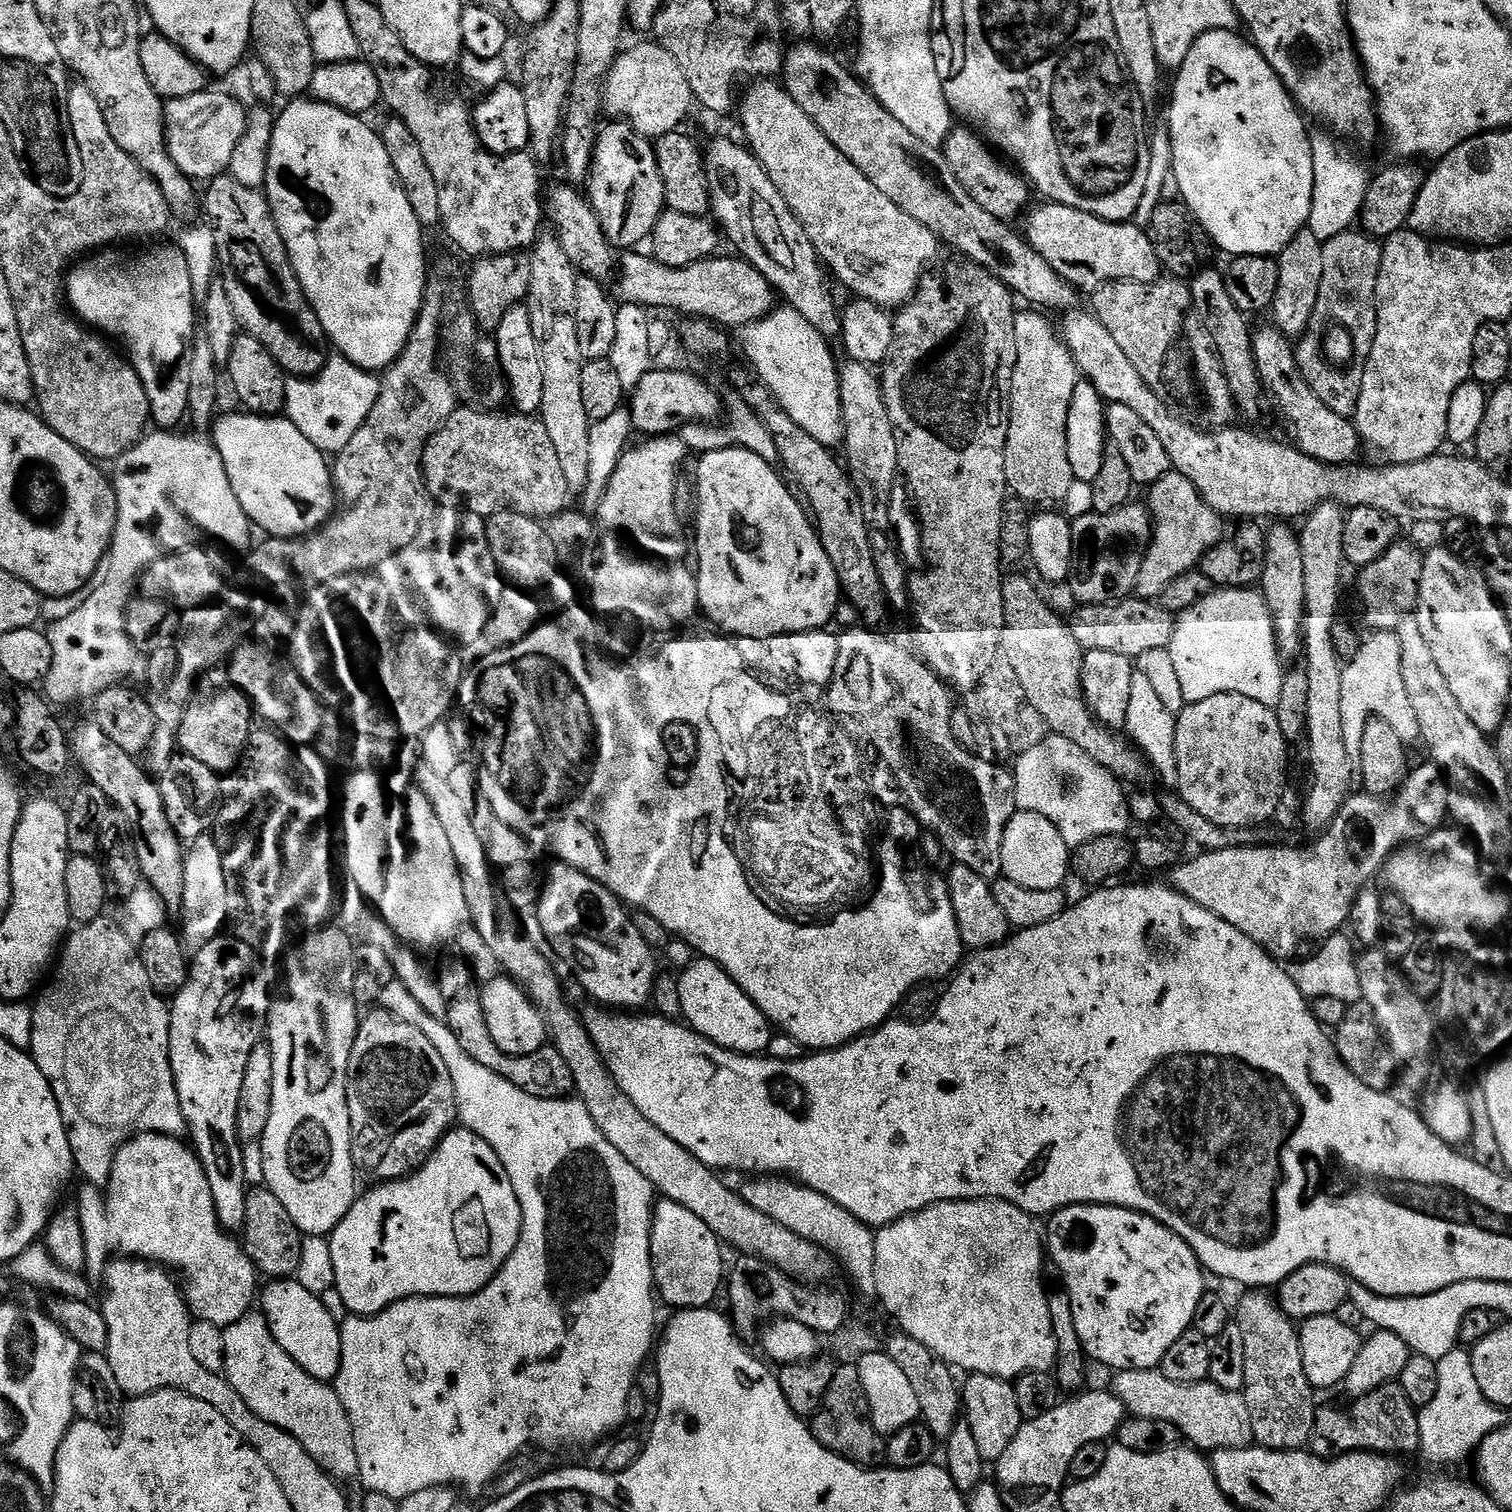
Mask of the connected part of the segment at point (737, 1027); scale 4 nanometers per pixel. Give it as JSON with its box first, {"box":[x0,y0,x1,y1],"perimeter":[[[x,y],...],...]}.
{"box":[676,959,774,1053],"perimeter":[[[693,959],[692,965],[679,973],[676,985],[678,998],[682,998],[683,1019],[692,1031],[731,1052],[767,1053],[768,1043],[774,1035],[772,1025],[762,1010],[754,1006],[751,998],[713,960]]]}

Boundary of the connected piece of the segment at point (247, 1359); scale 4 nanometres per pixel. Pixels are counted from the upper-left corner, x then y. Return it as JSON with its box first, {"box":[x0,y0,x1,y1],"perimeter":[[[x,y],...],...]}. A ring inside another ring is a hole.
{"box":[223,979,658,1501],"perimeter":[[[393,979],[390,986],[386,986],[386,990],[382,990],[380,999],[378,1001],[379,1007],[385,1012],[394,1014],[394,1018],[402,1018],[402,1022],[410,1022],[410,1026],[418,1026],[418,1030],[422,1030],[422,1034],[426,1034],[426,1038],[430,1038],[430,1042],[434,1045],[434,1050],[438,1050],[438,1054],[442,1056],[442,1062],[446,1062],[446,1070],[450,1072],[450,1082],[454,1084],[454,1094],[456,1095],[456,1115],[459,1123],[471,1130],[474,1134],[478,1134],[478,1138],[482,1138],[494,1150],[494,1154],[498,1154],[498,1158],[502,1162],[502,1166],[506,1166],[506,1174],[510,1174],[510,1182],[514,1186],[514,1194],[518,1194],[518,1206],[522,1206],[522,1218],[524,1225],[520,1231],[518,1238],[518,1246],[514,1246],[514,1254],[510,1254],[510,1258],[502,1266],[502,1270],[498,1270],[498,1274],[490,1283],[472,1296],[415,1296],[409,1300],[399,1300],[397,1304],[391,1304],[385,1312],[379,1312],[377,1316],[354,1316],[349,1315],[348,1321],[343,1321],[340,1324],[340,1341],[342,1342],[342,1362],[340,1369],[334,1381],[336,1392],[332,1389],[331,1383],[319,1380],[318,1378],[310,1378],[310,1374],[306,1374],[306,1370],[302,1370],[302,1366],[298,1366],[298,1362],[294,1362],[294,1358],[290,1358],[290,1354],[286,1354],[286,1350],[282,1350],[282,1346],[278,1346],[278,1342],[274,1338],[274,1334],[270,1334],[270,1326],[266,1322],[266,1318],[262,1314],[249,1314],[243,1316],[238,1322],[234,1322],[229,1328],[224,1329],[224,1341],[226,1342],[226,1362],[224,1363],[223,1375],[234,1386],[234,1390],[238,1390],[238,1394],[242,1394],[242,1398],[246,1402],[246,1406],[250,1406],[250,1410],[254,1410],[258,1414],[258,1418],[262,1418],[266,1422],[278,1426],[290,1434],[304,1447],[306,1454],[310,1454],[310,1458],[314,1458],[314,1462],[322,1465],[331,1476],[335,1476],[337,1481],[345,1482],[344,1480],[352,1480],[360,1472],[360,1480],[365,1484],[365,1489],[368,1492],[377,1492],[378,1494],[386,1494],[390,1498],[402,1501],[407,1496],[418,1494],[418,1490],[426,1490],[427,1488],[447,1488],[455,1486],[457,1489],[463,1490],[465,1488],[468,1492],[480,1492],[484,1487],[491,1485],[496,1477],[503,1472],[506,1465],[511,1462],[515,1456],[521,1455],[531,1444],[537,1444],[540,1448],[564,1448],[569,1444],[572,1448],[584,1448],[589,1446],[596,1446],[605,1438],[611,1437],[616,1427],[620,1423],[625,1423],[628,1420],[628,1411],[626,1410],[626,1402],[628,1396],[634,1391],[636,1382],[636,1375],[639,1370],[646,1364],[650,1353],[654,1348],[654,1341],[658,1336],[658,1324],[656,1328],[656,1306],[658,1307],[657,1297],[654,1295],[652,1266],[651,1266],[651,1228],[653,1222],[654,1189],[642,1174],[638,1174],[638,1170],[634,1170],[634,1166],[630,1166],[630,1162],[626,1162],[626,1158],[622,1158],[622,1154],[618,1154],[618,1150],[614,1150],[614,1146],[610,1146],[610,1142],[606,1142],[606,1138],[602,1134],[602,1130],[598,1130],[598,1126],[594,1126],[594,1118],[590,1118],[590,1114],[586,1110],[586,1106],[578,1098],[569,1098],[567,1100],[543,1100],[542,1098],[534,1098],[533,1096],[525,1096],[523,1092],[518,1090],[518,1086],[514,1086],[510,1082],[506,1082],[498,1074],[494,1074],[494,1070],[486,1070],[486,1066],[478,1066],[478,1062],[474,1062],[470,1058],[470,1054],[466,1054],[466,1050],[462,1050],[462,1046],[458,1046],[458,1038],[454,1038],[454,1034],[448,1025],[443,1020],[435,1020],[428,1016],[426,1010],[422,1010],[422,1006],[412,998],[412,995],[406,991],[406,987],[402,986],[402,982],[398,979]]]}

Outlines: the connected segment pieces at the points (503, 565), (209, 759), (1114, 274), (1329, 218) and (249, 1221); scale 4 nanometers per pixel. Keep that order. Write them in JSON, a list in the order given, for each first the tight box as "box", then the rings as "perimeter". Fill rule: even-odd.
[{"box":[486,512,561,590],"perimeter":[[[499,512],[487,517],[486,523],[488,525],[490,554],[494,554],[494,562],[500,567],[500,575],[504,577],[505,581],[511,582],[521,590],[536,590],[532,588],[543,589],[556,577],[561,562],[556,553],[554,542],[550,542],[548,529],[541,521],[517,512]]]},{"box":[176,670,254,774],"perimeter":[[[213,670],[199,677],[192,700],[182,714],[182,724],[176,739],[183,755],[210,766],[218,774],[227,774],[240,762],[248,747],[248,738],[254,731],[254,709],[252,701],[239,692],[227,671]]]},{"box":[1027,202,1161,294],"perimeter":[[[1051,202],[1041,205],[1041,208],[1033,207],[1027,213],[1028,244],[1038,250],[1038,254],[1042,254],[1042,258],[1046,258],[1046,262],[1050,262],[1050,266],[1054,266],[1054,270],[1058,270],[1058,274],[1062,274],[1062,278],[1066,278],[1066,282],[1073,284],[1081,293],[1091,294],[1110,280],[1133,280],[1149,284],[1161,279],[1158,254],[1154,254],[1154,246],[1147,231],[1136,223],[1115,224],[1070,206]]]},{"box":[1306,130,1370,241],"perimeter":[[[1324,130],[1312,136],[1314,198],[1306,227],[1321,241],[1349,231],[1357,223],[1360,207],[1364,205],[1368,193],[1370,171],[1347,146],[1347,143]]]},{"box":[242,1186,305,1280],"perimeter":[[[267,1186],[259,1187],[251,1187],[245,1193],[246,1218],[242,1229],[244,1250],[263,1277],[266,1275],[270,1280],[291,1279],[301,1265],[302,1246],[305,1241],[303,1233],[274,1193]]]}]

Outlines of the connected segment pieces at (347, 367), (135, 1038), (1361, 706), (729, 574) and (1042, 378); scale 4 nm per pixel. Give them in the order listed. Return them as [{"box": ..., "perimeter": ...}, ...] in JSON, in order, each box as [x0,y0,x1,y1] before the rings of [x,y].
[{"box":[283,354,380,454],"perimeter":[[[332,354],[314,378],[286,379],[283,415],[294,422],[294,426],[298,426],[298,430],[302,430],[302,434],[306,434],[306,438],[310,438],[310,442],[314,442],[320,452],[335,454],[344,449],[354,434],[358,434],[370,410],[374,410],[379,393],[380,376],[377,373],[354,366],[354,362],[345,356]]]},{"box":[30,918,186,1185],"perimeter":[[[101,918],[73,927],[69,931],[58,956],[58,963],[55,965],[56,977],[43,988],[35,997],[36,1004],[31,1005],[32,1009],[32,1047],[30,1055],[32,1061],[42,1070],[50,1090],[54,1090],[54,1098],[58,1102],[58,1110],[62,1114],[62,1122],[68,1131],[68,1141],[72,1157],[76,1163],[76,1172],[84,1175],[89,1185],[107,1185],[108,1175],[112,1173],[112,1163],[116,1157],[116,1151],[120,1145],[131,1140],[132,1137],[140,1135],[142,1132],[157,1132],[163,1136],[183,1137],[186,1132],[184,1115],[178,1102],[178,1090],[174,1082],[174,1074],[170,1066],[170,1004],[165,997],[159,996],[150,986],[150,977],[146,975],[146,969],[142,967],[137,945],[126,935],[124,929],[120,927],[115,919]]]},{"box":[1342,631,1420,762],"perimeter":[[[1373,631],[1371,635],[1368,641],[1363,641],[1362,650],[1357,651],[1343,665],[1342,734],[1346,742],[1346,754],[1353,762],[1359,761],[1362,730],[1366,730],[1366,722],[1373,718],[1390,722],[1390,727],[1398,733],[1398,738],[1402,738],[1406,746],[1412,746],[1412,743],[1420,740],[1418,718],[1414,718],[1410,697],[1406,695],[1406,686],[1402,684],[1400,643],[1396,633]]]},{"box":[694,448,842,642],"perimeter":[[[719,448],[713,452],[703,453],[697,460],[700,461],[696,464],[696,564],[694,563],[694,571],[698,586],[699,611],[705,612],[709,622],[717,624],[721,628],[717,628],[721,633],[732,638],[745,636],[767,642],[770,638],[782,634],[827,629],[828,623],[832,620],[832,615],[836,612],[836,607],[842,604],[838,574],[822,546],[820,534],[816,531],[805,505],[799,499],[796,501],[792,497],[793,489],[786,483],[785,477],[779,471],[776,473],[769,461],[745,448]]]},{"box":[1006,310,1082,506],"perimeter":[[[1020,310],[1014,322],[1014,338],[1018,346],[1018,362],[1012,375],[1012,391],[1008,410],[1006,438],[1006,482],[1013,493],[1036,506],[1056,506],[1072,492],[1074,481],[1070,470],[1070,454],[1066,446],[1066,418],[1070,414],[1070,398],[1074,386],[1082,379],[1070,350],[1064,345],[1061,333],[1052,329],[1045,313],[1040,310]]]}]

